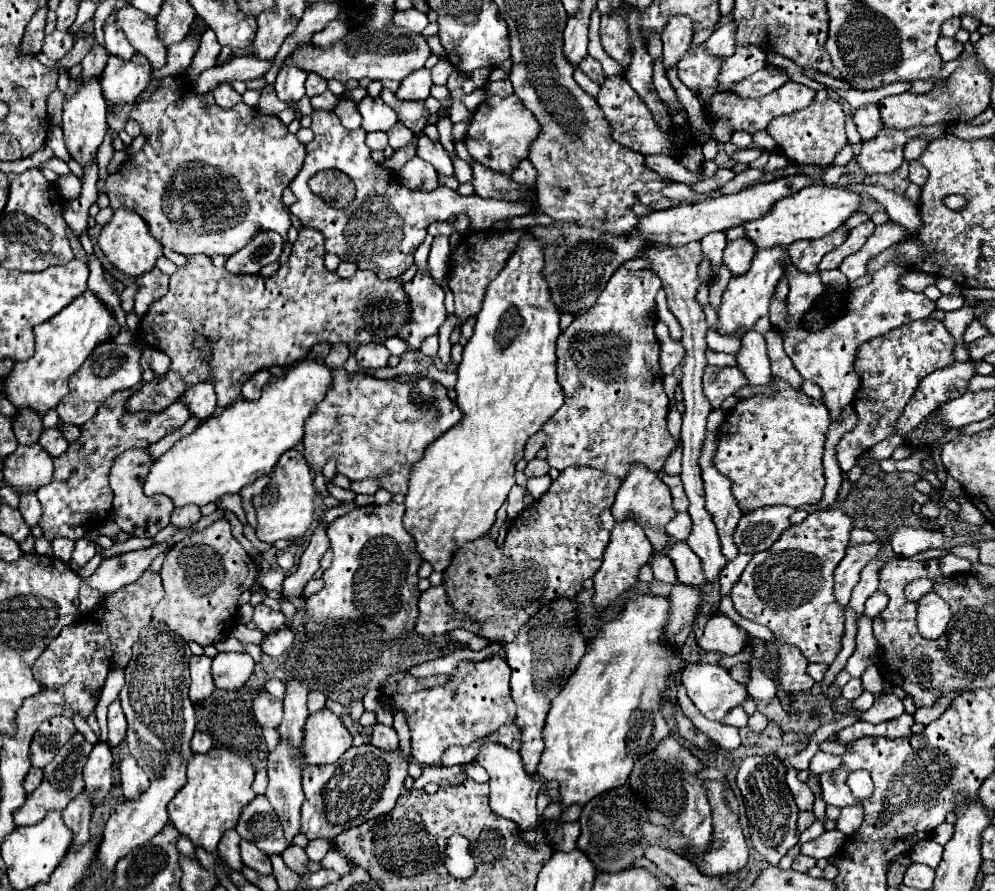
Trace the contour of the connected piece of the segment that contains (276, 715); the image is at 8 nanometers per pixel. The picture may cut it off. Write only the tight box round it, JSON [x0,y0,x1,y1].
[254,691,282,729]

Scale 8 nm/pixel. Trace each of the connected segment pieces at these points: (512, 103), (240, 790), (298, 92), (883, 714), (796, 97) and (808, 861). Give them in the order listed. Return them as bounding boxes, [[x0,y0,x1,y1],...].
[[464,95,540,175],[168,749,256,853],[276,43,308,103],[860,693,904,723],[704,81,816,135],[792,855,816,871]]

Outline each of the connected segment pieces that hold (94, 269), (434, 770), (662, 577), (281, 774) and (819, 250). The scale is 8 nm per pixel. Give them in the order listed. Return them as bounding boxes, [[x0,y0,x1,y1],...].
[[88,255,126,329],[410,765,466,791],[650,555,678,585],[266,741,304,843],[788,227,848,273]]

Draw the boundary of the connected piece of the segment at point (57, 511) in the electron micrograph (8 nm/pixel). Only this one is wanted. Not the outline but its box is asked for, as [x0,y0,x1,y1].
[38,399,190,541]

